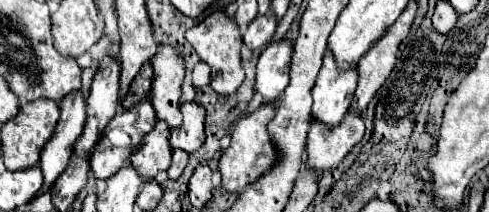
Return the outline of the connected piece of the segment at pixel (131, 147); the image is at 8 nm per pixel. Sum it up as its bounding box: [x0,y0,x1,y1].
[89,99,155,179]

